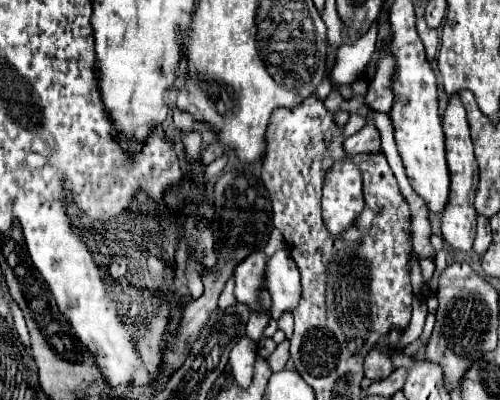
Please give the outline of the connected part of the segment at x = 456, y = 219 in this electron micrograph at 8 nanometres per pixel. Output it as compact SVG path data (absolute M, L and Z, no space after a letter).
M457 97L449 99L449 105L443 115L443 135L445 135L445 157L449 165L449 177L451 177L451 193L447 199L447 209L441 213L441 231L443 239L459 251L471 251L473 249L473 239L475 239L475 219L477 211L473 207L473 197L479 181L479 169L475 165L473 157L473 141L469 137L469 125L465 117L465 107Z

